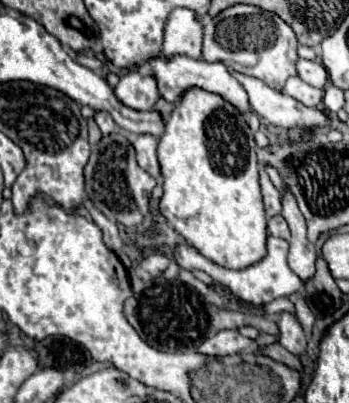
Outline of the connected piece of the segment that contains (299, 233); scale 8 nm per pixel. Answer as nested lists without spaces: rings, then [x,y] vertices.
[[[286,191],[282,199],[282,217],[290,225],[292,239],[290,239],[290,253],[288,253],[288,265],[290,269],[302,279],[308,281],[314,275],[314,263],[316,263],[316,249],[306,239],[306,221],[294,201],[294,197]]]

